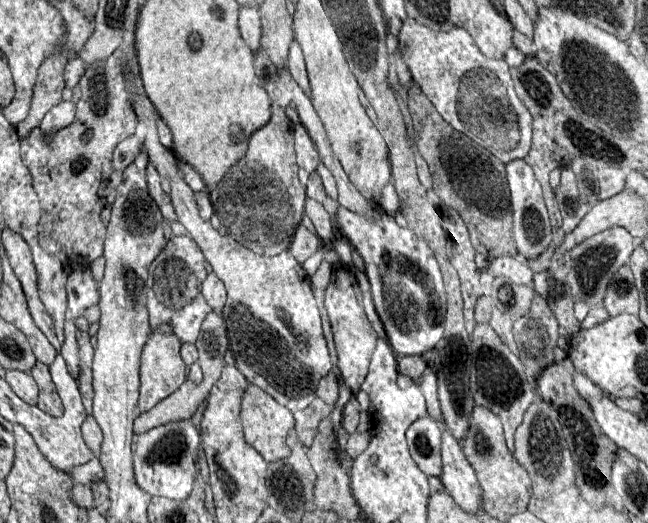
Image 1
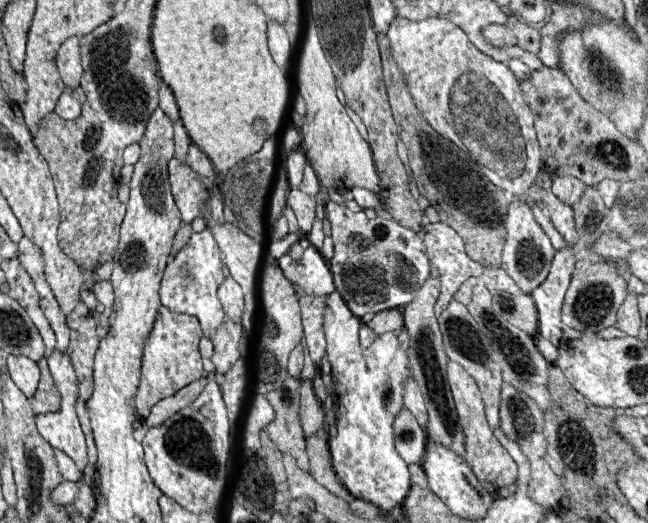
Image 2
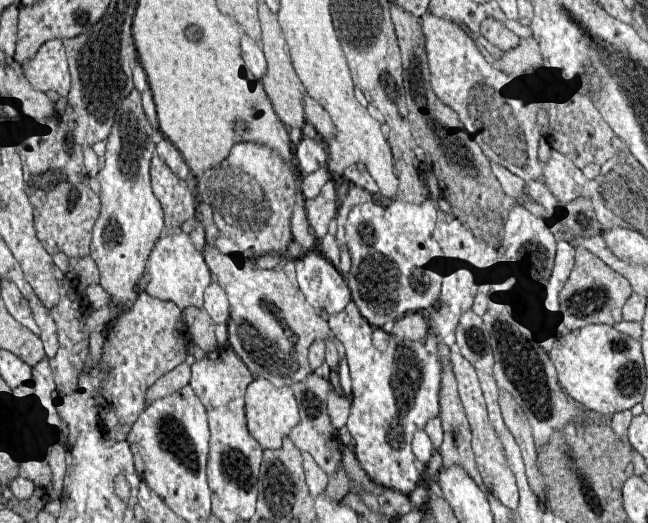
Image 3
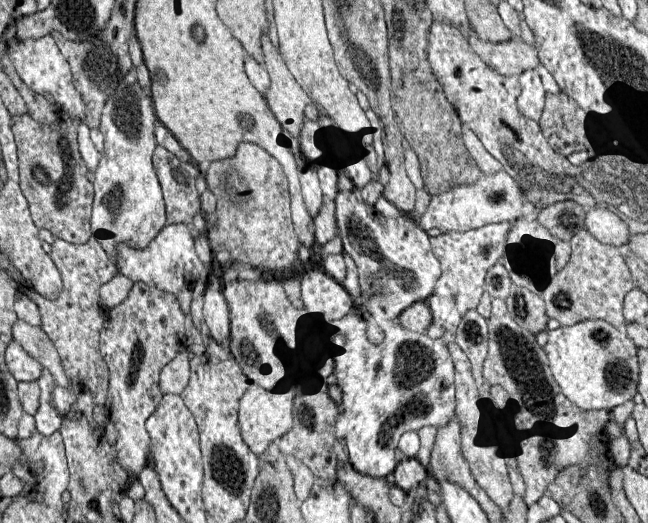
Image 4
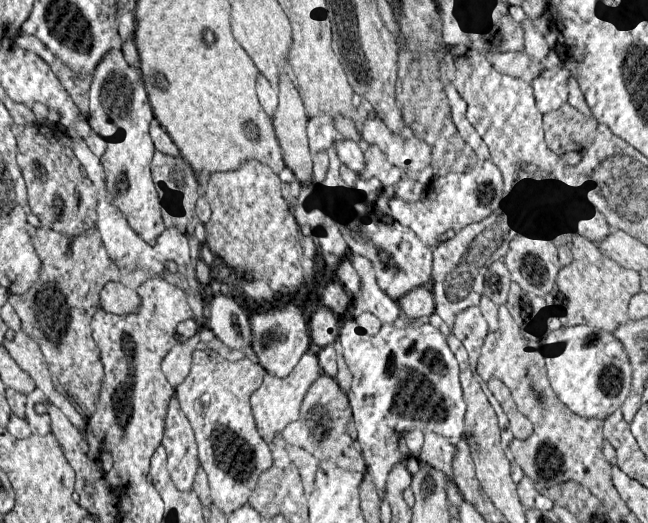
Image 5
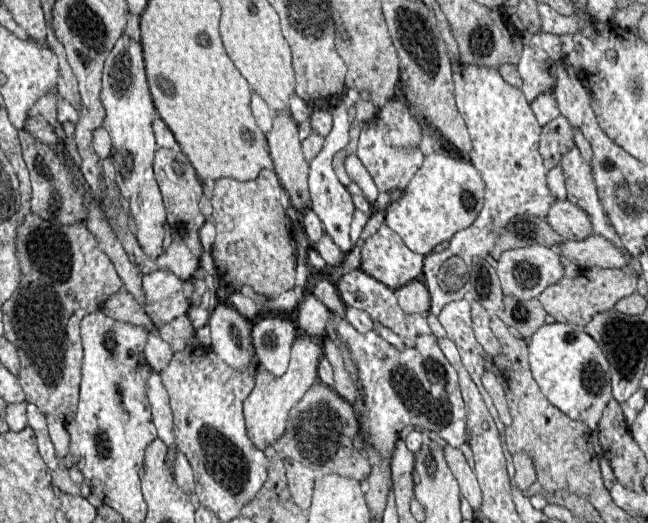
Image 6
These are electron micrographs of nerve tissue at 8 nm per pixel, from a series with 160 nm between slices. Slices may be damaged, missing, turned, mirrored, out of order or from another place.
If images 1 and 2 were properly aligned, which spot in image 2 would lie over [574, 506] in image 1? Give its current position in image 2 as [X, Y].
[563, 482]

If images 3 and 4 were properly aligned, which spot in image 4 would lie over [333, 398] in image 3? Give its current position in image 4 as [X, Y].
[328, 400]

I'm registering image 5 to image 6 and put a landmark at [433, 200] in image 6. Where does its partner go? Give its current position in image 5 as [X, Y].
[442, 196]

